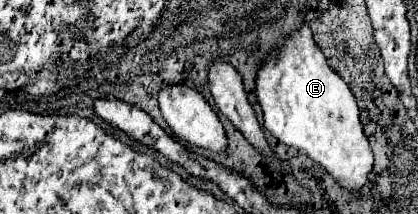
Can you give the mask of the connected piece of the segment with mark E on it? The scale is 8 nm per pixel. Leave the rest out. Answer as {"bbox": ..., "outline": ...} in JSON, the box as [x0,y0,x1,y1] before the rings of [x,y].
{"bbox":[257,25,373,195],"outline":[[[307,25],[263,63],[257,75],[257,99],[263,107],[263,127],[279,143],[305,151],[343,189],[359,195],[373,171],[373,151],[363,133],[351,89],[329,67]]]}

